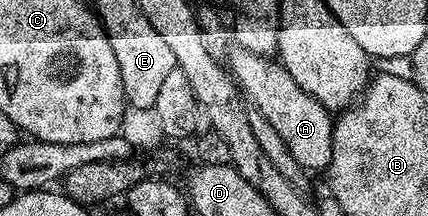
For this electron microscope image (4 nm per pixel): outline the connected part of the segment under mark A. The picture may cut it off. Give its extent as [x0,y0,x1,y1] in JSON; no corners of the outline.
[229,48,333,171]

